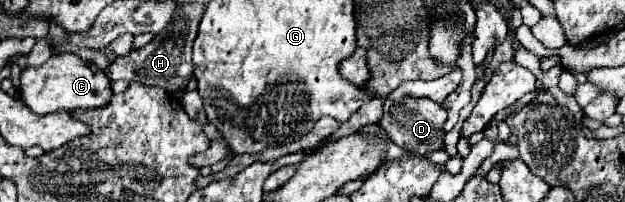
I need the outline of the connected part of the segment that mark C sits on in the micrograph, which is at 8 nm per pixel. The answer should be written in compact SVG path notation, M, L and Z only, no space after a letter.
M72 53L52 55L42 67L26 67L20 77L20 99L28 103L34 113L46 115L52 111L74 111L74 109L96 109L108 105L112 99L112 81L94 63L80 59Z

